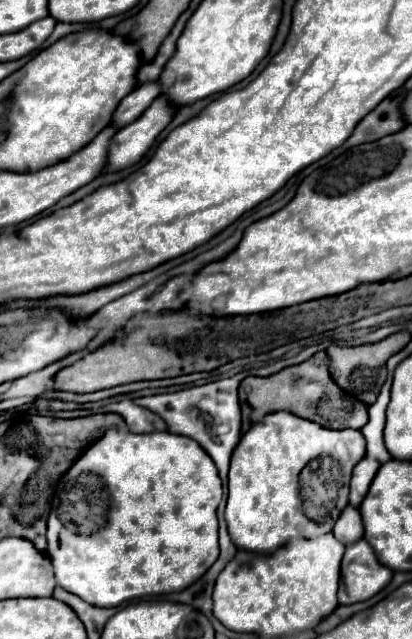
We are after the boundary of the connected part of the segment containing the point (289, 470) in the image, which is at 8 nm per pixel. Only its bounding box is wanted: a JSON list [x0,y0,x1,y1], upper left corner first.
[224,412,366,554]

